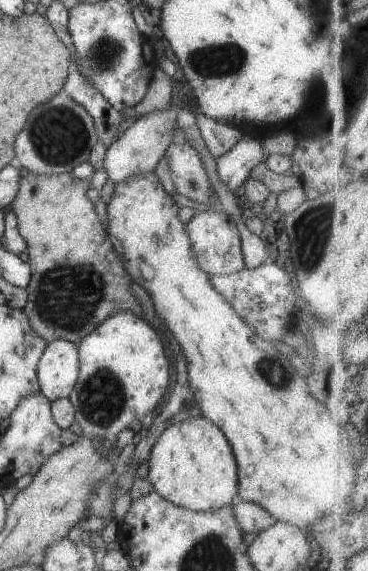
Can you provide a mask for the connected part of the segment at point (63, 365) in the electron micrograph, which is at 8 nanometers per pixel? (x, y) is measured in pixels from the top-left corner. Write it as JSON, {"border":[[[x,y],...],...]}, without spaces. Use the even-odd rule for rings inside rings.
{"border":[[[67,340],[47,342],[36,366],[38,392],[49,402],[68,398],[79,369],[77,345]]]}

